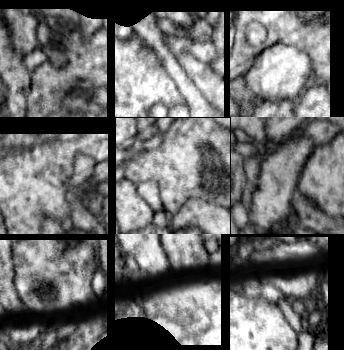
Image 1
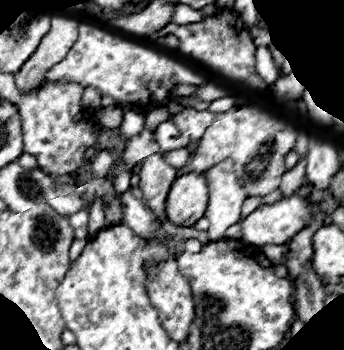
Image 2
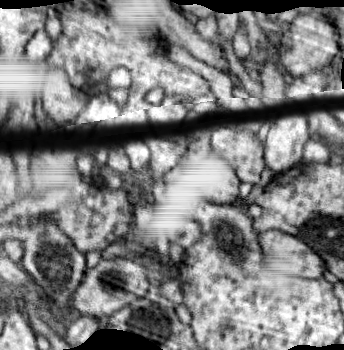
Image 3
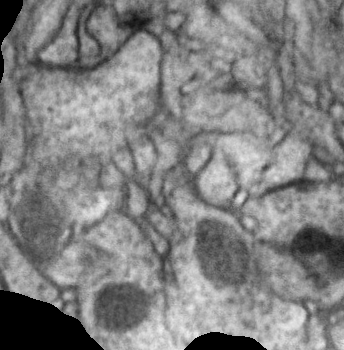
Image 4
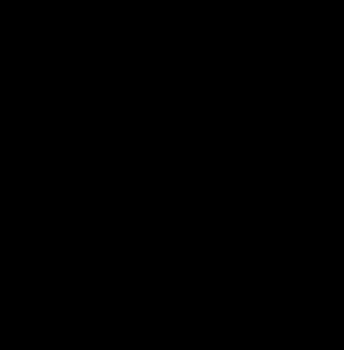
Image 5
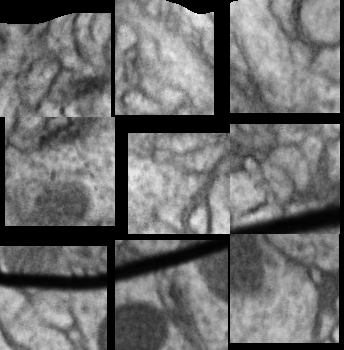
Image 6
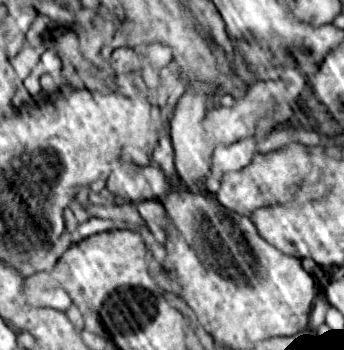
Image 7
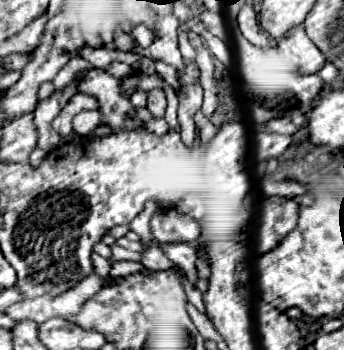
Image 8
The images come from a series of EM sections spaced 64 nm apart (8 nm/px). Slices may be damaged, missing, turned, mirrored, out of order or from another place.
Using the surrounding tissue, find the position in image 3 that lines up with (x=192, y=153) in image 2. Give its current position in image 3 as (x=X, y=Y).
(x=185, y=154)

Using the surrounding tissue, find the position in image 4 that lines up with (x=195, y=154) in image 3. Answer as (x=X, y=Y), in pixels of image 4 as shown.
(x=198, y=156)

